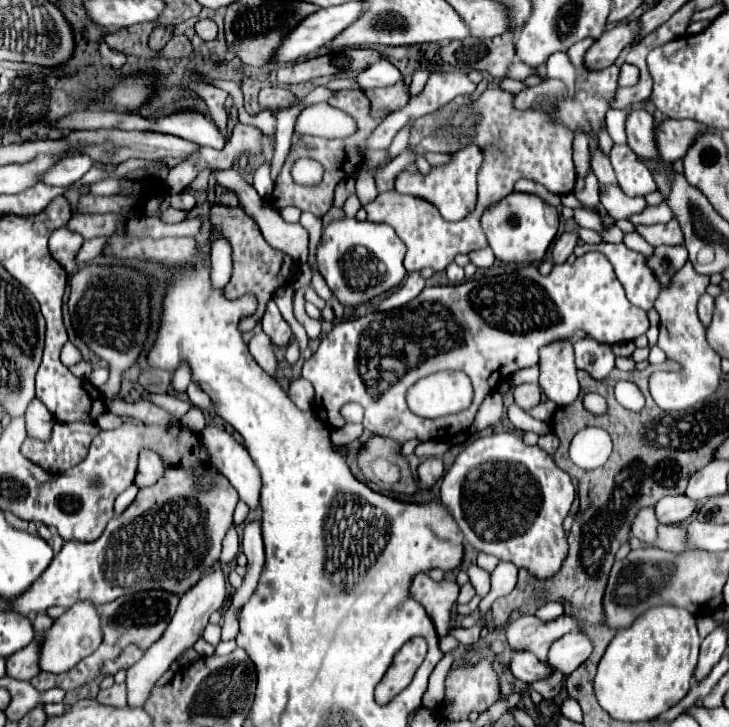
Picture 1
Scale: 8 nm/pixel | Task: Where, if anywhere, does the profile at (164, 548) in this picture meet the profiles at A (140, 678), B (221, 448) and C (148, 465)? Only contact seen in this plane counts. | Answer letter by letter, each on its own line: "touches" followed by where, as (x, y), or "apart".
A: touches (199, 580)
B: touches (230, 484)
C: touches (156, 481)

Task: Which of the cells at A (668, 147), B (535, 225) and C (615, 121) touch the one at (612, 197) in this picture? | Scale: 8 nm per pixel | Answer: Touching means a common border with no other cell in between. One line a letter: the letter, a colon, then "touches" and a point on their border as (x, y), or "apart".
A: apart
B: apart
C: apart

